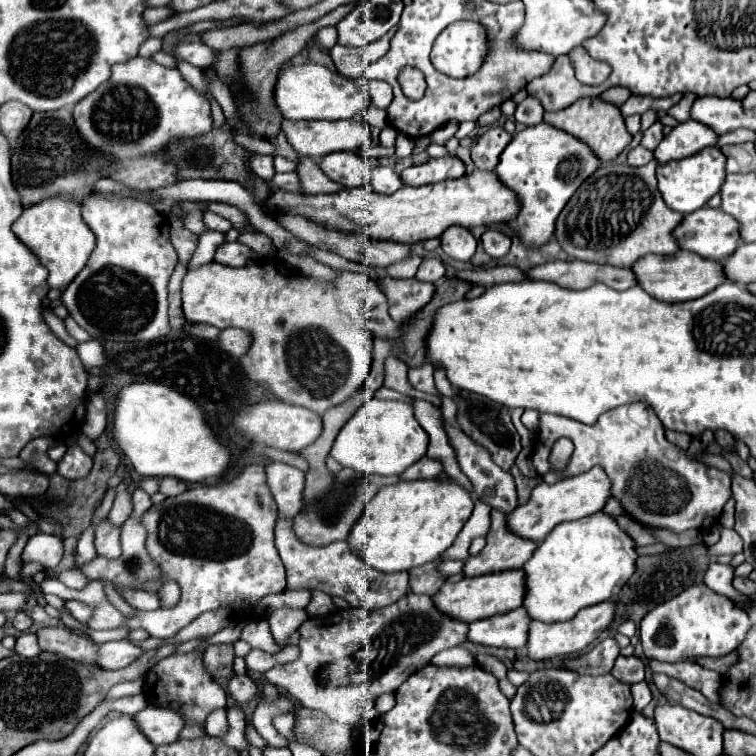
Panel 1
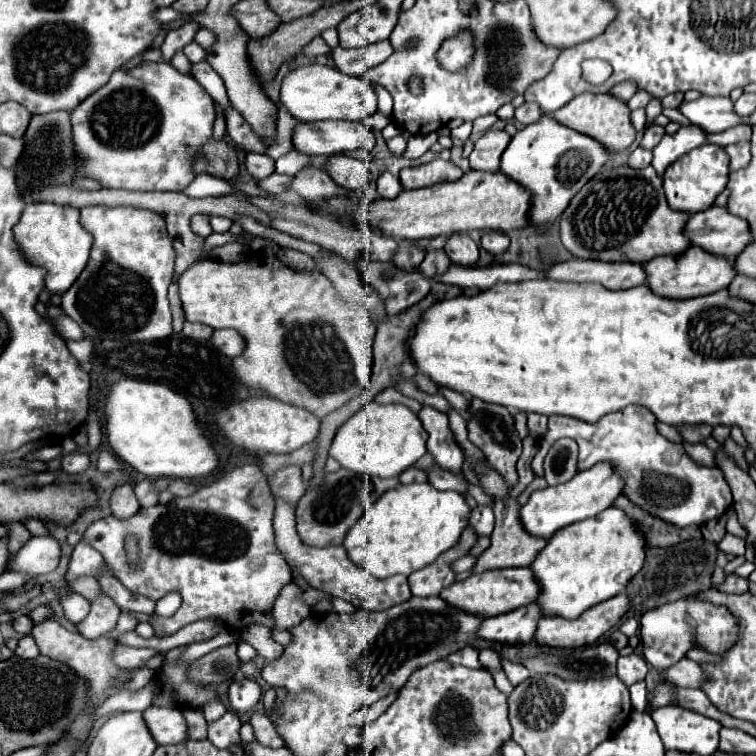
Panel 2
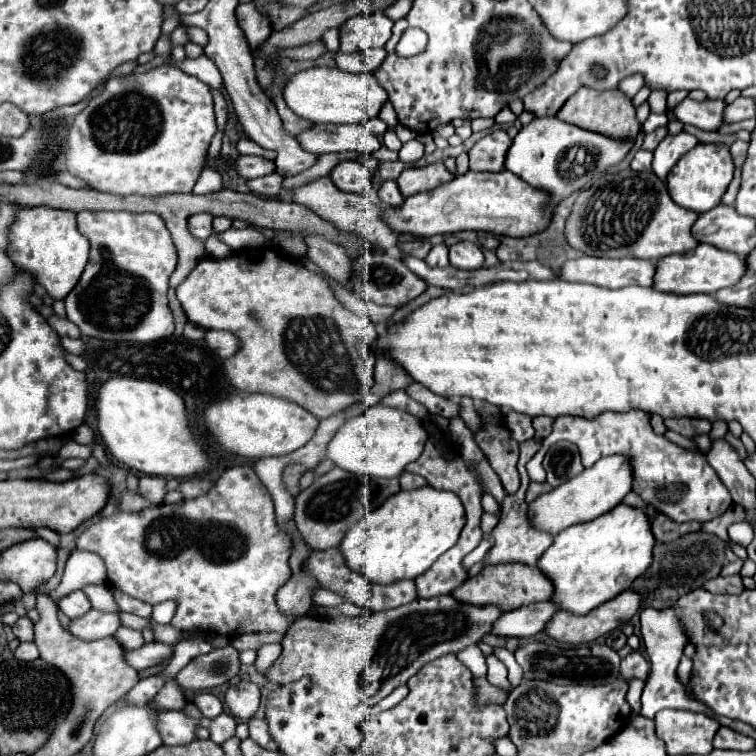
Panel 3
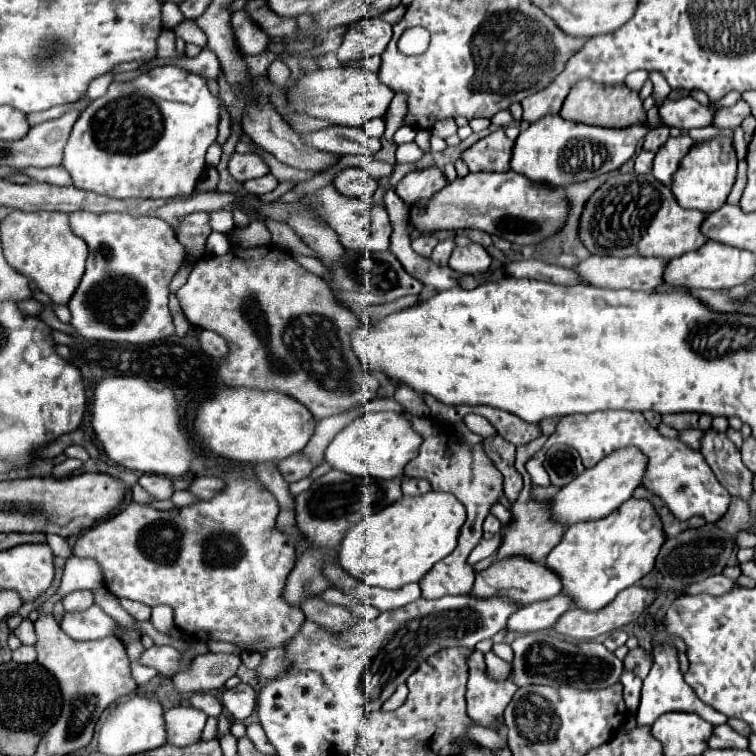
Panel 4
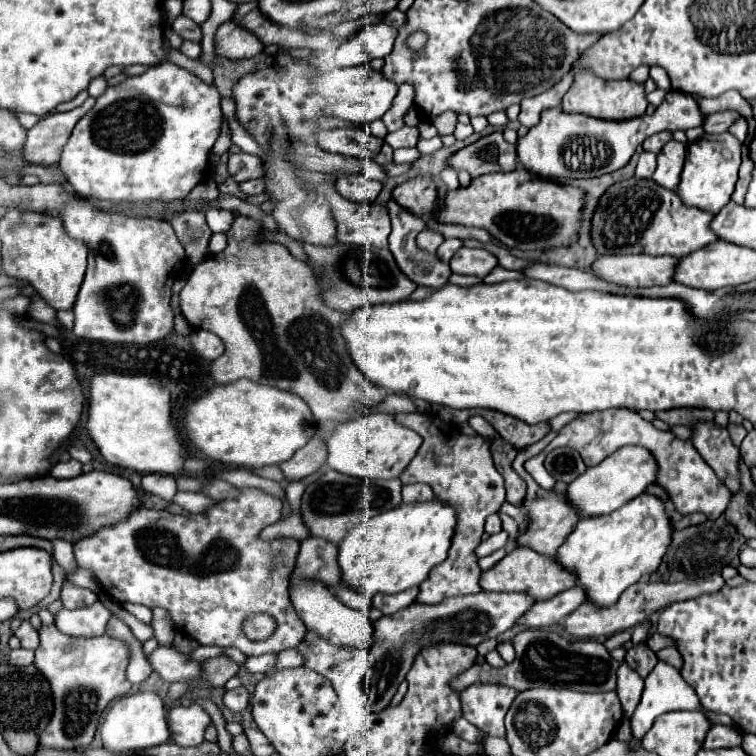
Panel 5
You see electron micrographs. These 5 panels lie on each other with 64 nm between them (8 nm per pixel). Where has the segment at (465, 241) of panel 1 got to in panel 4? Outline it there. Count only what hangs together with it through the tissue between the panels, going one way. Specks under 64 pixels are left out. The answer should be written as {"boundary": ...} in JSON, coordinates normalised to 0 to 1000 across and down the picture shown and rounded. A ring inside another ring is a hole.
{"boundary":[[[622,323],[616,328],[603,325],[603,331],[595,339],[595,354],[606,362],[640,362],[651,352],[651,339],[635,325]]]}

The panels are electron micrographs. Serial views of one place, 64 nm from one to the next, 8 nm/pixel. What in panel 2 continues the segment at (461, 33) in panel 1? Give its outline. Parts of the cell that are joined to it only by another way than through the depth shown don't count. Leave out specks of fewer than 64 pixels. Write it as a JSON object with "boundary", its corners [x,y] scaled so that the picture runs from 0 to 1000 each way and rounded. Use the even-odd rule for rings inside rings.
{"boundary":[[[616,42],[616,48],[608,45],[603,50],[590,53],[579,69],[579,79],[593,93],[606,93],[619,85],[624,79],[624,48],[619,48]]]}

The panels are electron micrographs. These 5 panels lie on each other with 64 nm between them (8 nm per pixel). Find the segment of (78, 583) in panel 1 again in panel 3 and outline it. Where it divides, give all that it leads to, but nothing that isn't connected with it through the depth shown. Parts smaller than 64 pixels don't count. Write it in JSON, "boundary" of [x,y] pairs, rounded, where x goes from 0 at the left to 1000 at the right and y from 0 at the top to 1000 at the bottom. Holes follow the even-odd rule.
{"boundary":[[[130,772],[130,775],[114,775],[111,783],[114,783],[114,788],[119,791],[122,804],[130,804],[130,807],[135,807],[135,810],[151,810],[151,812],[159,812],[159,804],[156,804],[156,799],[151,796],[148,783],[146,783],[138,772]]]}

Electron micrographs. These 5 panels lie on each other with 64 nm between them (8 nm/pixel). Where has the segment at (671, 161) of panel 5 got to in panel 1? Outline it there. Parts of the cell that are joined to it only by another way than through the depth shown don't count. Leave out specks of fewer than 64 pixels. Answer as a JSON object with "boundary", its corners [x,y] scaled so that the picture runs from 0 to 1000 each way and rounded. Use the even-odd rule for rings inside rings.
{"boundary":[[[907,159],[897,164],[865,198],[865,209],[870,217],[881,217],[886,212],[899,212],[926,201],[934,193],[947,193],[950,180],[931,164],[921,159]]]}

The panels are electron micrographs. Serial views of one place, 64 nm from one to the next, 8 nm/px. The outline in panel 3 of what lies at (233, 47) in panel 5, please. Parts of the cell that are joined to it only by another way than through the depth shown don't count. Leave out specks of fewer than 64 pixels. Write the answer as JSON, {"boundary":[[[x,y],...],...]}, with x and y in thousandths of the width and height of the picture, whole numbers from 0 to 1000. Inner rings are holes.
{"boundary":[[[333,3],[317,5],[317,8],[312,11],[312,26],[315,26],[317,37],[323,40],[325,56],[328,56],[328,61],[331,61],[333,69],[339,69],[341,61],[344,61],[347,56],[352,56],[354,48],[360,45],[360,34],[357,34],[354,24],[347,21]]]}

